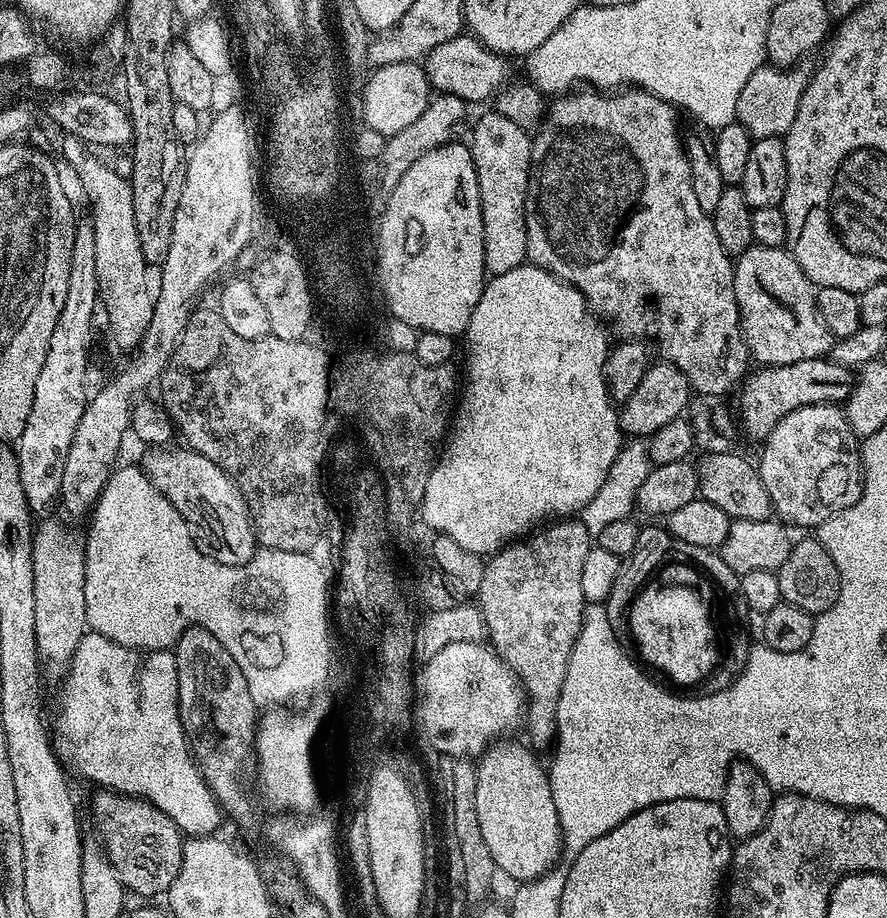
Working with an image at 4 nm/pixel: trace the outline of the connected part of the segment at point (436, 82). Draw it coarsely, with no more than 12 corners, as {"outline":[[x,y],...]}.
{"outline":[[471,34],[434,46],[422,67],[437,93],[488,100],[509,61]]}

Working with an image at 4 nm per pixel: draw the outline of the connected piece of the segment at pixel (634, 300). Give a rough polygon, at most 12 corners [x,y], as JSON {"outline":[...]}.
{"outline":[[572,90],[532,136],[528,260],[693,393],[748,375],[677,109]]}

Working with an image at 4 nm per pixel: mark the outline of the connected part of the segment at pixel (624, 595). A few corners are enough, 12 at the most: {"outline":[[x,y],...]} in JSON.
{"outline":[[641,527],[608,595],[614,634],[629,635],[628,609],[665,562],[703,570],[728,594],[740,577],[719,551],[689,551],[667,527]]}

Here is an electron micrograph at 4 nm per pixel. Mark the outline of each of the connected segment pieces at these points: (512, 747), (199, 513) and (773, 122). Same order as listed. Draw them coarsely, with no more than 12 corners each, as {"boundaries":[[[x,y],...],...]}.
{"boundaries":[[[516,738],[476,764],[478,823],[515,882],[561,863],[545,765]],[[147,449],[144,475],[223,565],[258,541],[245,496],[205,455]],[[813,65],[761,66],[736,120],[757,140],[784,137]]]}

